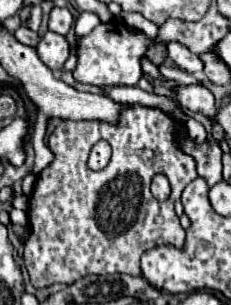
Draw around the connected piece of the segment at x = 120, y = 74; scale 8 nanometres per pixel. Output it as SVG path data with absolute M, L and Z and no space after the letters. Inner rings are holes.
M120 20L98 24L88 36L80 40L78 66L74 70L74 78L78 82L94 86L134 86L144 76L140 68L140 58L144 56L152 42L154 40L150 40L146 34L136 34Z

